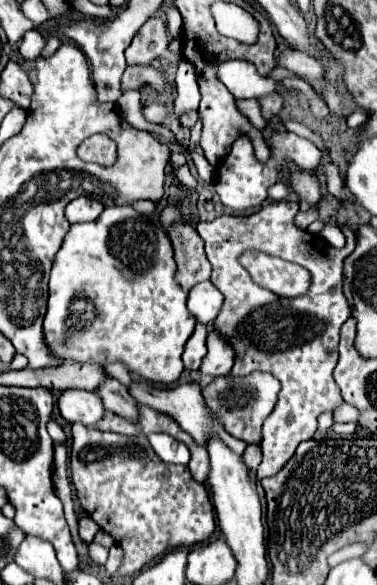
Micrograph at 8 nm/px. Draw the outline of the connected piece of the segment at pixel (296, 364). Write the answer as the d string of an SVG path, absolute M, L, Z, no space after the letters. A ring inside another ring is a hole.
M272 201L264 205L260 211L246 215L246 217L236 217L236 215L222 215L216 217L210 223L196 223L196 231L206 243L206 257L212 263L212 277L210 281L224 293L224 305L214 321L214 329L224 335L230 345L236 351L236 363L232 367L234 375L248 375L252 371L268 371L278 377L282 383L280 395L278 395L278 407L268 415L262 427L262 463L258 465L256 477L258 481L264 477L272 477L278 473L288 459L294 455L296 447L302 441L308 441L316 433L316 417L324 411L334 411L340 403L340 389L332 377L332 371L338 361L338 333L342 323L350 315L350 305L342 293L342 261L354 251L354 231L348 225L340 225L342 231L346 229L346 245L342 249L330 247L326 241L322 241L318 235L310 235L304 229L298 229L294 225L294 215L298 213L298 203L294 201ZM246 249L258 249L274 257L282 257L286 261L294 261L298 265L304 265L310 275L312 275L312 285L310 291L306 293L308 299L282 299L274 297L268 289L262 289L252 283L248 277L248 271L238 263L238 257Z

